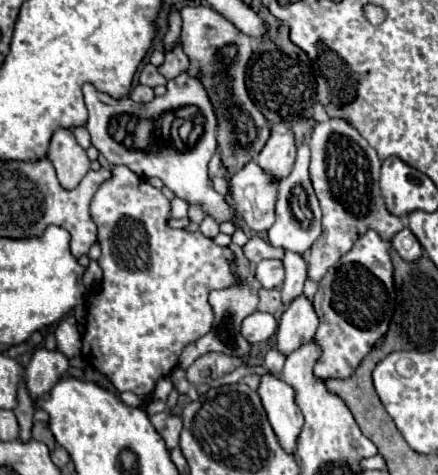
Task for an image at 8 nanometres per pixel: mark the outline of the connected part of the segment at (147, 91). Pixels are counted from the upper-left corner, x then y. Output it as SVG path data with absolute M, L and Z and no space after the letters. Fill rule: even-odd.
M138 84L138 86L134 86L134 88L132 88L130 98L132 98L134 102L150 102L150 100L154 98L154 92L152 92L152 88L150 88L150 86Z

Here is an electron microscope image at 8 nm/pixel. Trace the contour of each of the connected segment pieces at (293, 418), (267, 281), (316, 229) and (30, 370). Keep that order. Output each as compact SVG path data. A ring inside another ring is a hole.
M266 372L260 378L258 394L262 398L268 420L286 452L296 452L296 436L304 424L300 406L296 404L296 390L278 374Z
M262 260L254 274L264 288L278 288L284 282L284 266L280 260Z
M302 144L298 148L298 156L296 156L296 164L294 164L292 174L280 182L280 196L278 196L278 202L276 202L276 222L268 230L268 242L272 246L284 248L284 250L292 250L296 254L304 254L306 250L310 250L312 242L322 232L320 206L318 206L316 194L312 190L310 178L308 178L308 162L310 162L308 146Z
M46 348L36 350L24 372L30 396L32 398L48 396L48 390L64 376L66 370L68 370L68 358L60 350L46 350Z

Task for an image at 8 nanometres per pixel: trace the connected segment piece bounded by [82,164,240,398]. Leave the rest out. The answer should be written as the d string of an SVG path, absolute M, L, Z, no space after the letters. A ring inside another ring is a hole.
M116 164L110 168L112 176L98 188L92 198L90 214L98 226L98 244L102 256L98 260L104 276L98 292L88 296L88 316L82 354L98 368L118 392L130 390L142 398L150 398L156 382L168 376L178 366L178 356L184 346L196 342L212 328L212 310L208 294L240 284L234 266L234 252L224 246L216 246L214 240L202 232L174 230L166 222L170 220L170 200L152 188L146 178L136 176L128 166Z

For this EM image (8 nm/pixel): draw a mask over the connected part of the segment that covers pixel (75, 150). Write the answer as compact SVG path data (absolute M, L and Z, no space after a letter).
M58 128L48 144L48 158L52 160L58 180L64 188L74 188L90 170L86 150L76 142L70 128Z

